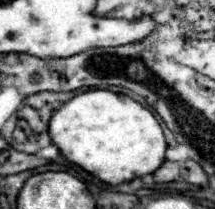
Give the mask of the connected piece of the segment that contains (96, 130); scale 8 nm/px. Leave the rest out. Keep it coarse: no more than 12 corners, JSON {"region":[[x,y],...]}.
{"region":[[87,90],[49,122],[109,186],[153,174],[167,142],[125,94]]}

